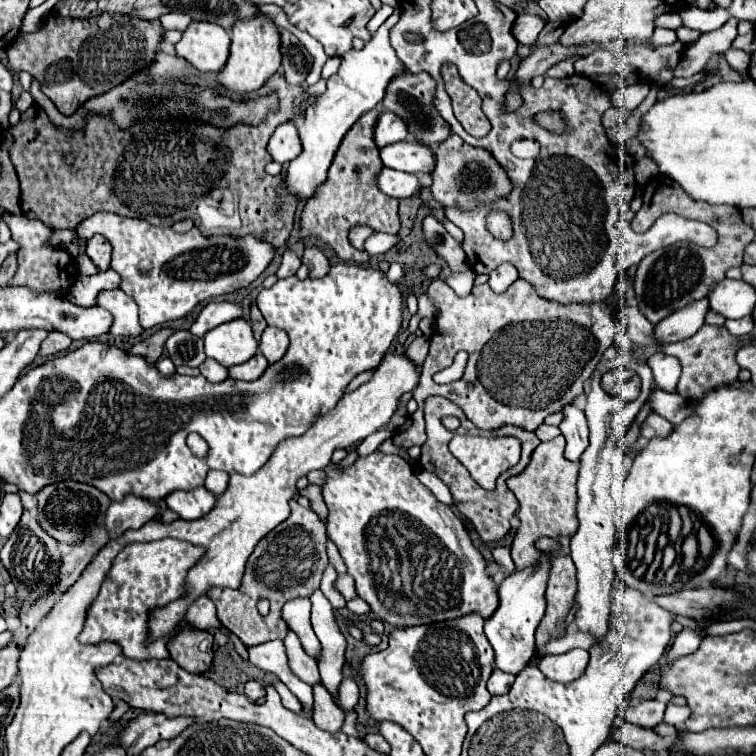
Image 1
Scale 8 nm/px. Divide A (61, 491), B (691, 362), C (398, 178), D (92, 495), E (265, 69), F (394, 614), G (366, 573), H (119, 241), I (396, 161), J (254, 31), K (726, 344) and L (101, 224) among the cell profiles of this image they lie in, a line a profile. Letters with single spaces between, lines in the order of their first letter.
A D
B K
C
E J
F G
H L
I

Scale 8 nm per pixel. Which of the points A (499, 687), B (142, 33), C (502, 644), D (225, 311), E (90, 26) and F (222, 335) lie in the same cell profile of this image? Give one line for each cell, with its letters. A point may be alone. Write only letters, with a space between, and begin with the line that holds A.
A
B E
C
D
F

